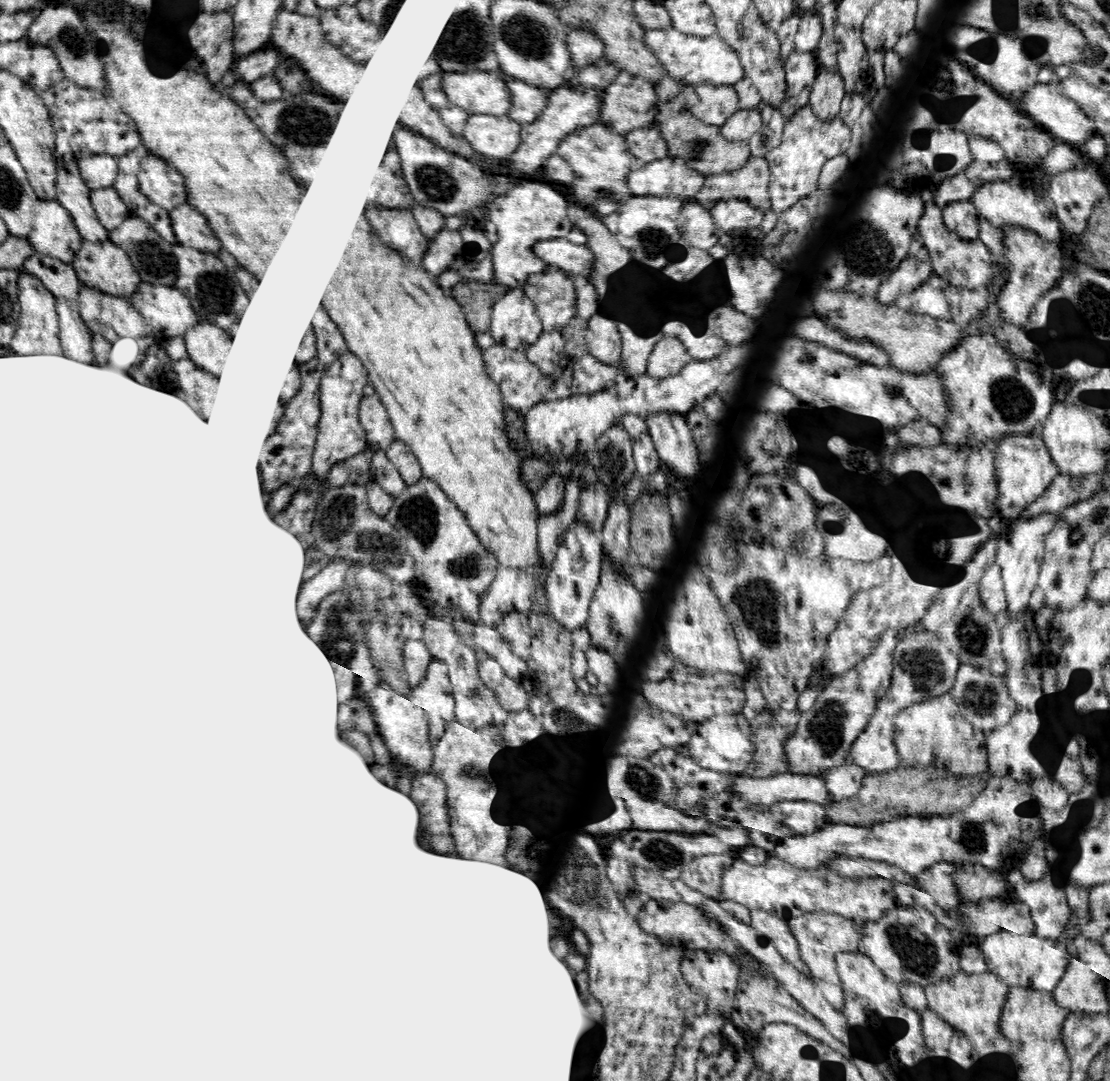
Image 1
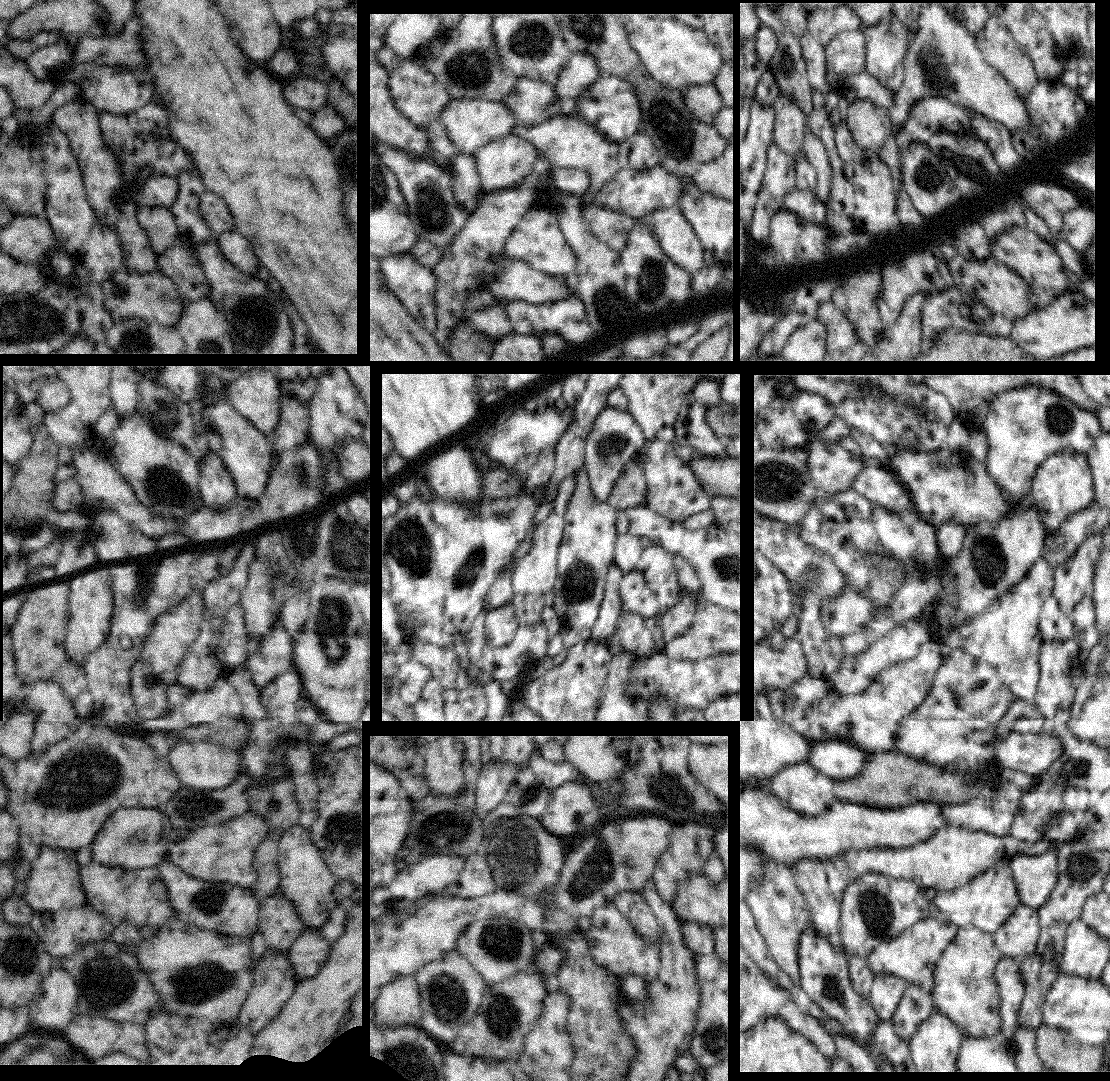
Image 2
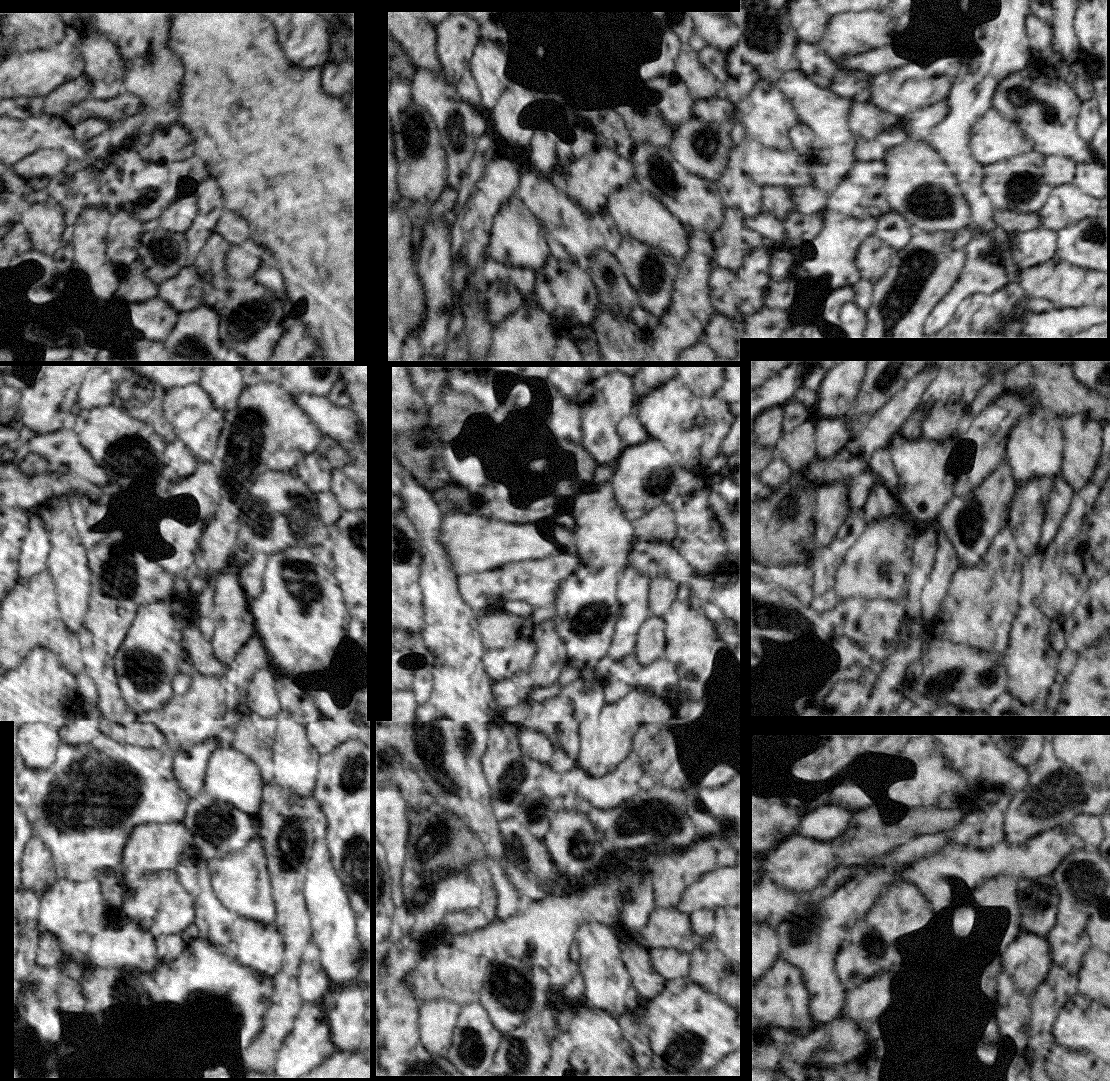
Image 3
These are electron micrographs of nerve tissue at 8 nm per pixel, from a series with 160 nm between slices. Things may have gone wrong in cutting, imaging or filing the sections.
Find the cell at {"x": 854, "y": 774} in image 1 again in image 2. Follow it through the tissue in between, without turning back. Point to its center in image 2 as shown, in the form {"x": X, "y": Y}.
{"x": 839, "y": 760}

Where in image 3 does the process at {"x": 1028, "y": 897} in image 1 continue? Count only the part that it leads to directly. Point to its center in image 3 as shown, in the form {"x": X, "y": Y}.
{"x": 1039, "y": 902}

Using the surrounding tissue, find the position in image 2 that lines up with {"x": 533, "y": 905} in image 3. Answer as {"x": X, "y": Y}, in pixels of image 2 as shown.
{"x": 528, "y": 877}

